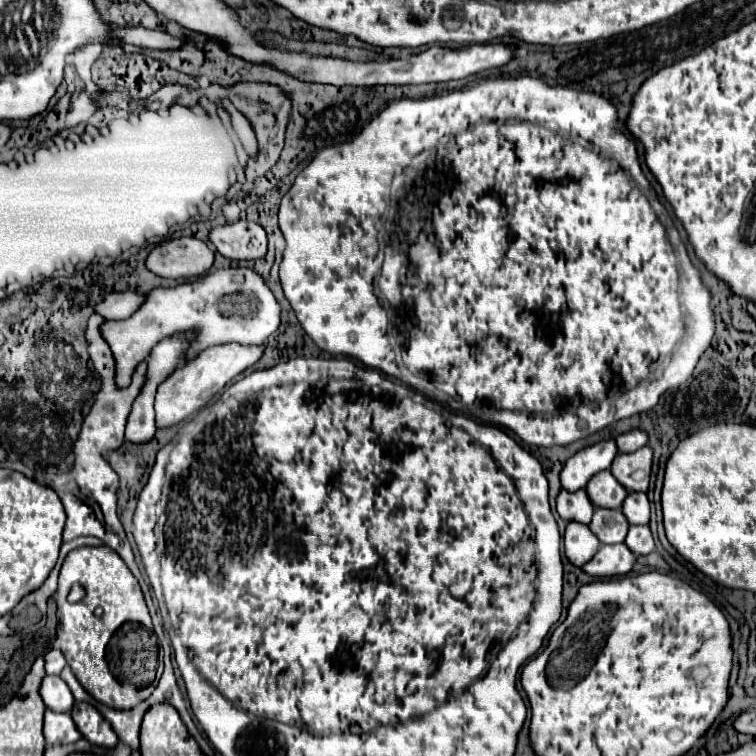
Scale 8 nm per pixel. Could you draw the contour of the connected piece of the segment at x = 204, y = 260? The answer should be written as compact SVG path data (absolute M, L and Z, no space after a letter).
M180 237L158 243L146 257L146 267L166 279L190 279L206 273L214 263L210 247L196 237Z

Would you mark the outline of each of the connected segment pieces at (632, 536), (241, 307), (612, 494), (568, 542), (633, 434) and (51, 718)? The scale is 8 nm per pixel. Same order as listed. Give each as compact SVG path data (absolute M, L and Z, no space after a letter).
M640 525L630 527L624 543L634 555L648 555L654 551L654 539L648 527L640 527Z
M228 267L170 289L152 289L140 311L132 313L124 321L104 321L100 325L100 333L110 345L116 361L116 387L124 389L130 385L138 363L148 361L152 347L164 337L194 333L194 339L184 353L186 363L212 345L264 345L280 327L280 313L282 309L260 273L248 267Z
M600 471L596 477L590 479L586 485L586 495L596 509L620 509L628 491L620 487L610 471Z
M574 521L568 523L564 533L564 555L572 565L582 567L584 563L588 563L596 555L598 545L600 541L586 525Z
M634 429L634 431L628 431L628 433L616 437L618 453L632 453L632 451L644 447L646 443L648 443L648 435L640 429Z
M46 709L44 713L44 737L48 745L68 745L78 741L82 735L74 725L70 713L54 713Z

